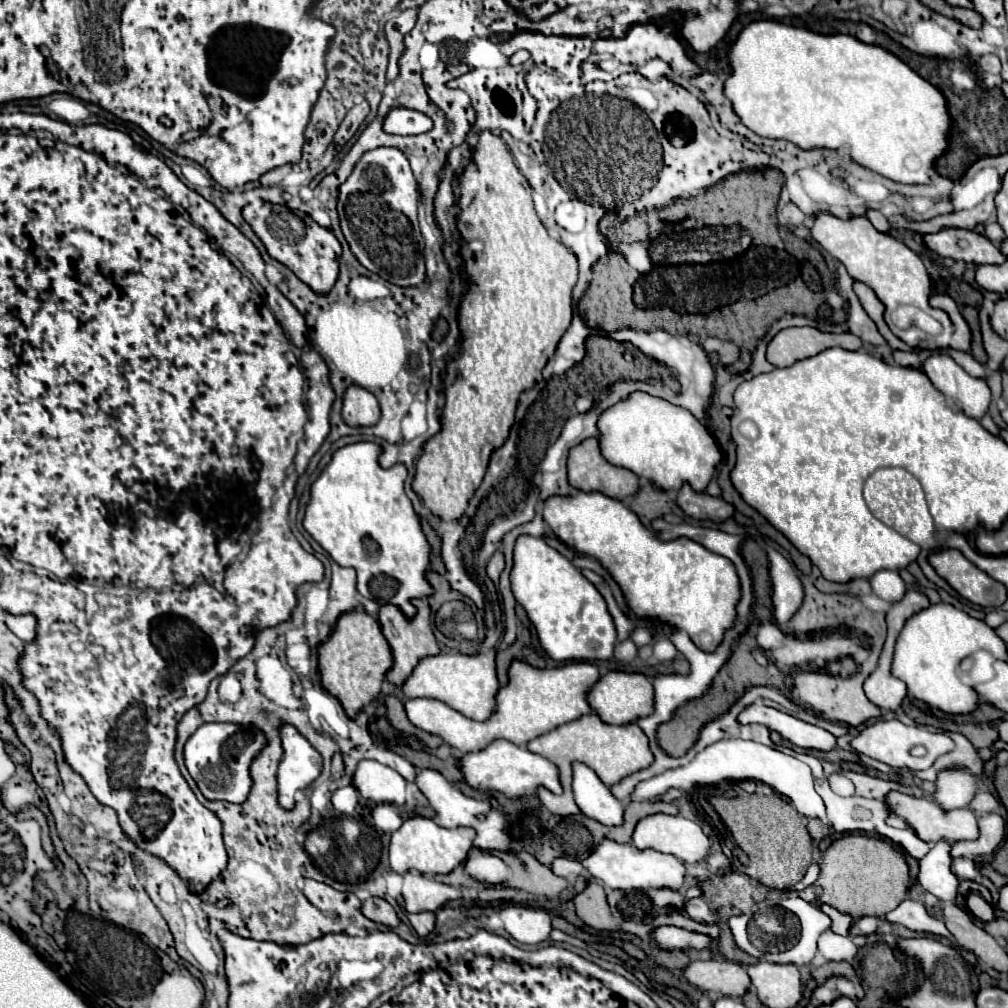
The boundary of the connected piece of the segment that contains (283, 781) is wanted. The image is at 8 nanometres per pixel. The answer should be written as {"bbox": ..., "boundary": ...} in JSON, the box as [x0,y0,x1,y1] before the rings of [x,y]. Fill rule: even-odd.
{"bbox":[277,724,321,810],"boundary":[[[281,724],[279,736],[283,748],[283,758],[277,770],[279,804],[289,810],[297,792],[321,774],[321,754],[291,724]]]}

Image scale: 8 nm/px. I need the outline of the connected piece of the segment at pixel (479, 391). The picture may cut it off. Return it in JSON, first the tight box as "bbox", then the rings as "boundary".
{"bbox":[413,130,577,520],"boundary":[[[485,130],[479,134],[473,158],[459,176],[457,204],[461,208],[459,222],[469,224],[469,240],[477,238],[485,246],[475,264],[469,268],[469,288],[459,304],[461,352],[447,362],[443,376],[445,408],[441,414],[441,430],[427,440],[417,460],[413,490],[423,498],[425,506],[443,520],[457,520],[481,484],[489,456],[509,436],[521,390],[531,388],[539,378],[547,358],[555,352],[561,334],[571,324],[571,290],[577,282],[577,256],[553,240],[541,224],[533,200],[531,186],[515,166],[513,156],[501,136]]]}

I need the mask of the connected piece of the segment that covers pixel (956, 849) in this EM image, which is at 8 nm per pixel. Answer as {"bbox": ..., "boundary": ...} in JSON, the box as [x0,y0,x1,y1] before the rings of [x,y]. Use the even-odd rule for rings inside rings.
{"bbox":[951,814,1005,856],"boundary":[[[985,814],[979,818],[981,836],[973,842],[955,842],[951,846],[951,856],[983,856],[997,850],[1005,836],[1005,820],[999,814]]]}

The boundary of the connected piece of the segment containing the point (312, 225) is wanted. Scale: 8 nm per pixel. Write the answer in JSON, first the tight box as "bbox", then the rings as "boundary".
{"bbox":[241,200,341,292],"boundary":[[[255,200],[251,204],[247,204],[243,210],[241,210],[245,222],[253,228],[253,232],[259,236],[259,240],[265,244],[267,252],[271,258],[279,260],[281,264],[285,264],[299,280],[303,280],[307,286],[311,286],[315,292],[329,292],[331,286],[335,284],[337,280],[337,274],[339,274],[339,264],[337,264],[337,258],[341,256],[341,244],[339,240],[333,236],[331,230],[319,226],[317,222],[313,222],[307,214],[297,214],[293,210],[289,210],[287,206],[281,206],[281,204],[269,204],[269,202],[263,202],[263,200]]]}

